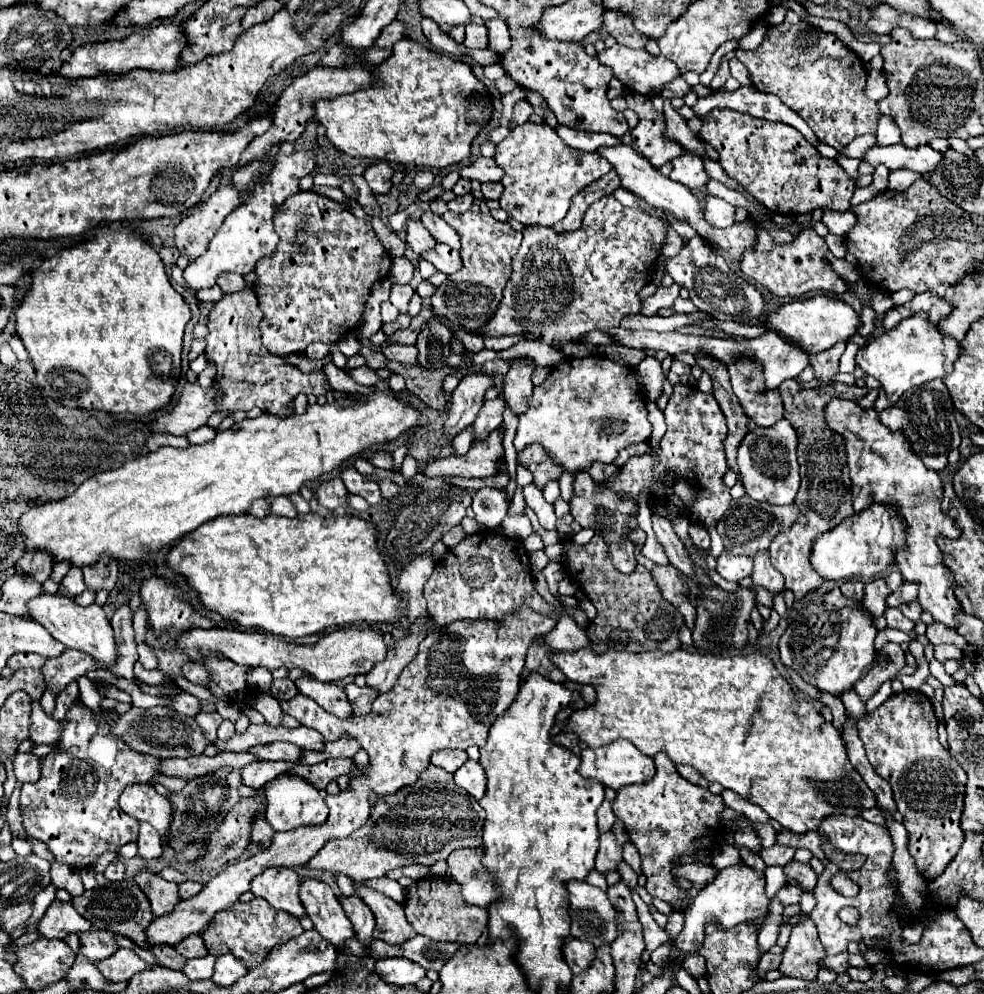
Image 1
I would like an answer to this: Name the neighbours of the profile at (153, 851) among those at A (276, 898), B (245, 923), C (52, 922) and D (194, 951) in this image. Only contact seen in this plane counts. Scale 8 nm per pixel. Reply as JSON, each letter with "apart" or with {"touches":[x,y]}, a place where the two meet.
{"A":"apart","B":"apart","C":"apart","D":"apart"}

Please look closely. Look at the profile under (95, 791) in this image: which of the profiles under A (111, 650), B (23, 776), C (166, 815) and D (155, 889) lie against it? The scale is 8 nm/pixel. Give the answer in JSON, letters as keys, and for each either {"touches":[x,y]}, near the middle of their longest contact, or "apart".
{"A":"apart","B":{"touches":[39,775]},"C":{"touches":[120,796]},"D":"apart"}

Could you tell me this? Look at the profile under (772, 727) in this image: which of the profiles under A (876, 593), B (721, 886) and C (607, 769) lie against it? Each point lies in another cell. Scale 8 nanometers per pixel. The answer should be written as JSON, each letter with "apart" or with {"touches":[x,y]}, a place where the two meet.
{"A":"apart","B":"apart","C":{"touches":[626,739]}}

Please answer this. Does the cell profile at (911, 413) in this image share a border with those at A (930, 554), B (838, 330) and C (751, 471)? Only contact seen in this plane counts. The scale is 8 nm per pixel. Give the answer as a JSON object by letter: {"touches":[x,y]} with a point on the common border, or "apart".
{"A":{"touches":[908,443]},"B":"apart","C":"apart"}

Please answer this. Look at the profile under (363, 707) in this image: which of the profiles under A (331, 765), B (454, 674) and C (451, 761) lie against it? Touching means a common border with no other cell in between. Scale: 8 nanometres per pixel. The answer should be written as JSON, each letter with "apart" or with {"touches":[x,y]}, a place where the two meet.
{"A":"apart","B":{"touches":[369,709]},"C":"apart"}

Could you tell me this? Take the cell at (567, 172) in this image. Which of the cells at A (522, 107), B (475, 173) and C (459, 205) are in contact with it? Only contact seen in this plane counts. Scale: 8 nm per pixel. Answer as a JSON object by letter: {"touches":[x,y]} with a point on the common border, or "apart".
{"A":{"touches":[521,123]},"B":{"touches":[500,167]},"C":"apart"}

